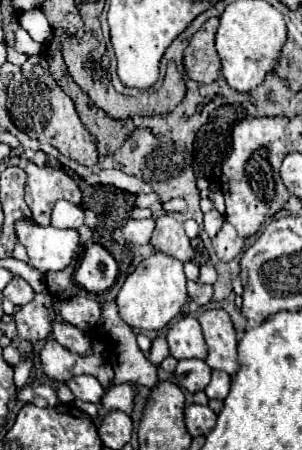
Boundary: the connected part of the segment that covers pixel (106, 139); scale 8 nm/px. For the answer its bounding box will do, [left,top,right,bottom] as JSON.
[58,79,134,155]

